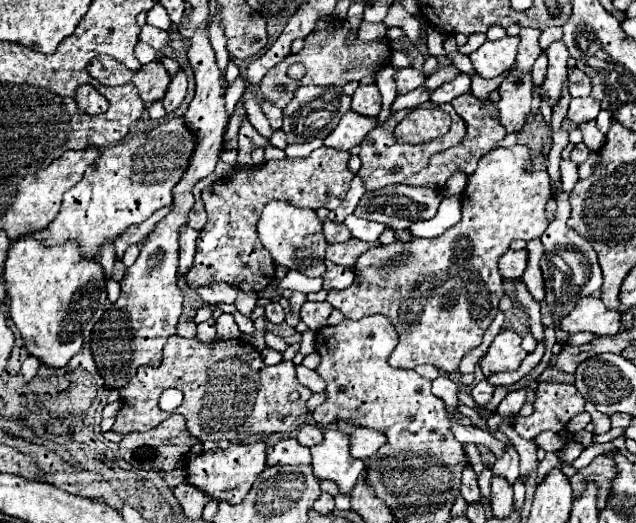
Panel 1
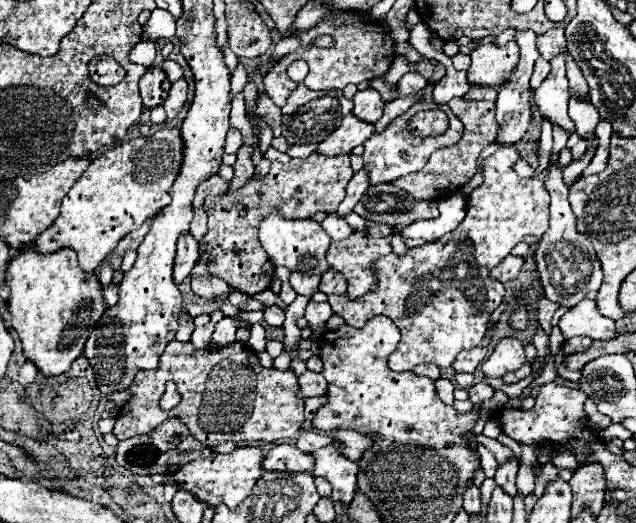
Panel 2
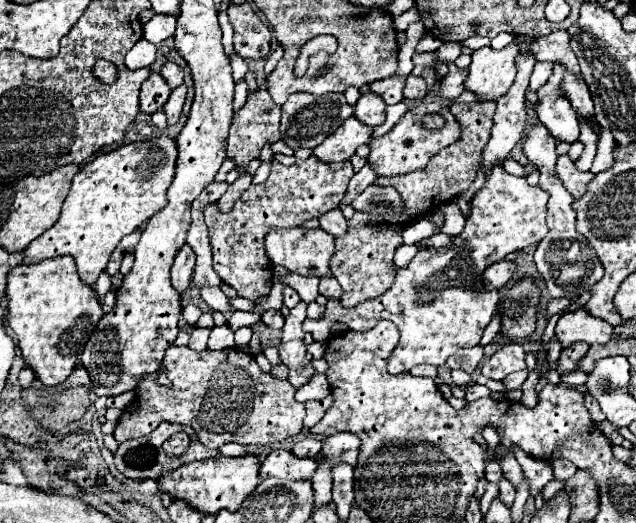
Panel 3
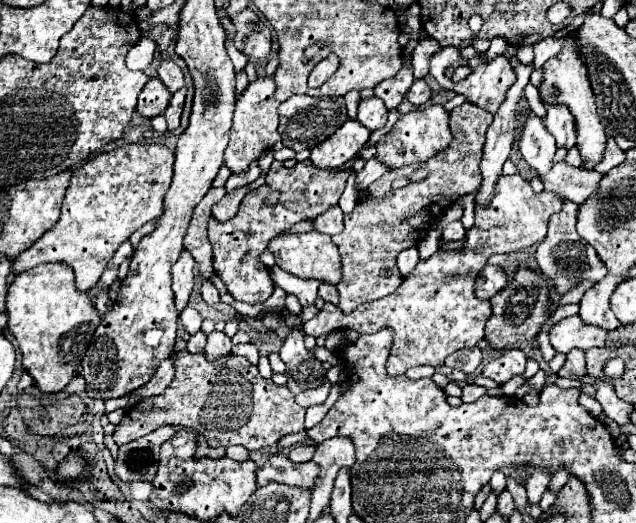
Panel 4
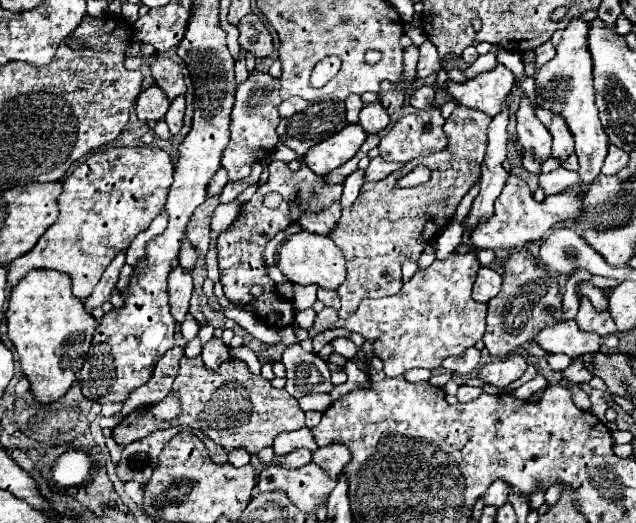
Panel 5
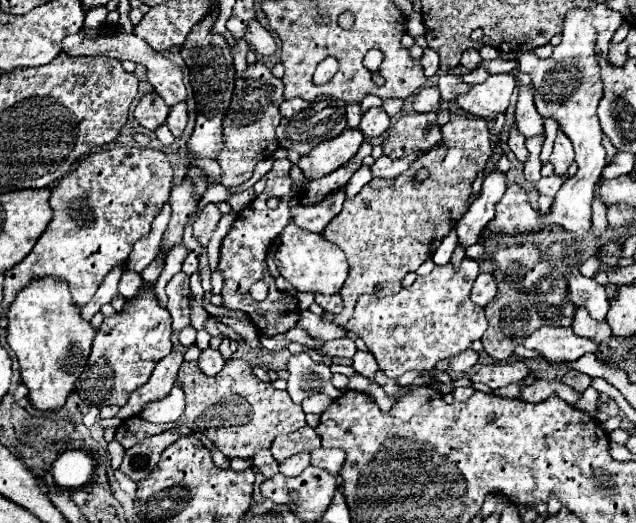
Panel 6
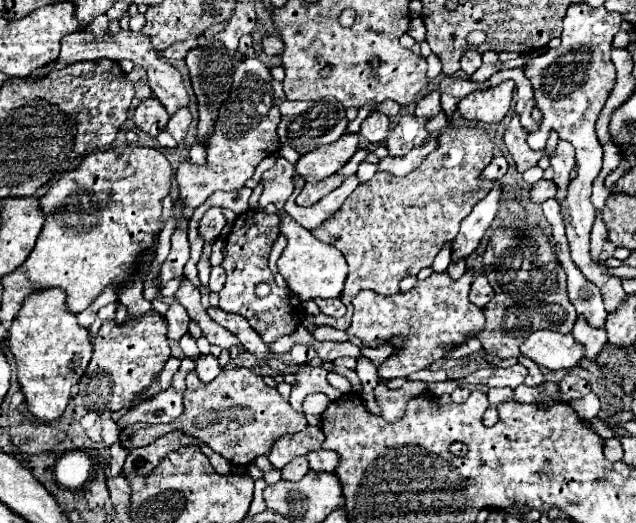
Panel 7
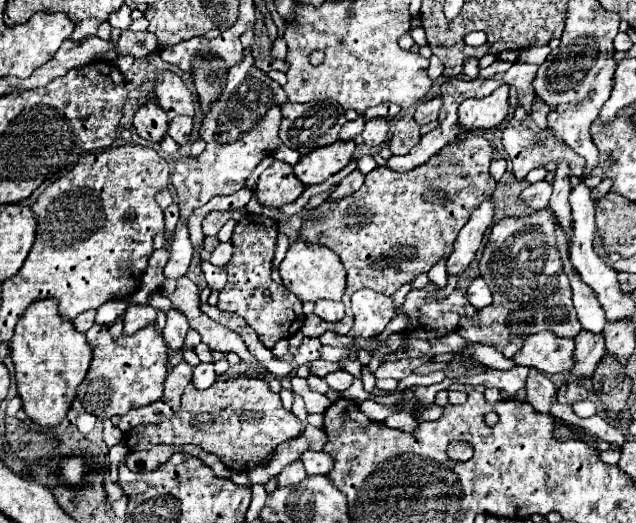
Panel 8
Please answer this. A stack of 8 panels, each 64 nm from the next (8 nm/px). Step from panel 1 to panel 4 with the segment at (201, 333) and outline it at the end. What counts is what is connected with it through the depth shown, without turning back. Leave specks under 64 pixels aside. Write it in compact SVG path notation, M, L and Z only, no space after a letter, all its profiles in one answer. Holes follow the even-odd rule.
M198 330L196 334L192 334L192 336L190 336L186 350L188 350L188 352L192 352L192 354L202 352L202 350L204 350L204 346L206 346L206 338L208 338L208 336L206 336L202 330Z

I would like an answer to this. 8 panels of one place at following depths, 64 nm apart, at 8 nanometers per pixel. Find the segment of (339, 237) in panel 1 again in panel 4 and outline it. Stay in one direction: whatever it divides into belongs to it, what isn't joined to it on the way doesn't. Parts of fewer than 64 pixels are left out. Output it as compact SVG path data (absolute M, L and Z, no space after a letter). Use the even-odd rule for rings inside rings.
M334 206L332 210L320 214L320 218L314 220L314 228L318 232L324 232L324 234L340 234L344 230L344 220L342 220L342 210L338 206Z

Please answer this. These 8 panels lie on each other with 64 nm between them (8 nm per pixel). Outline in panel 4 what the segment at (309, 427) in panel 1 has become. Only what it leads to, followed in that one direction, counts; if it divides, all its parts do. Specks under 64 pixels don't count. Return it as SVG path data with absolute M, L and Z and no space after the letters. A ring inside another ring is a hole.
M296 444L296 446L290 450L288 458L290 458L292 462L308 462L308 460L312 460L314 452L316 452L316 446L312 446L312 444Z

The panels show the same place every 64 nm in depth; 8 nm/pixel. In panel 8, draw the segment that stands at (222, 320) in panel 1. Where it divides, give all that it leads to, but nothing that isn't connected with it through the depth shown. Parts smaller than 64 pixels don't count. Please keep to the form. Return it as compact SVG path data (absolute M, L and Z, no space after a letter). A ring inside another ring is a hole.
M200 362L196 368L194 368L194 376L192 376L192 382L196 384L196 388L204 390L204 388L210 388L216 380L216 370L214 370L214 362Z

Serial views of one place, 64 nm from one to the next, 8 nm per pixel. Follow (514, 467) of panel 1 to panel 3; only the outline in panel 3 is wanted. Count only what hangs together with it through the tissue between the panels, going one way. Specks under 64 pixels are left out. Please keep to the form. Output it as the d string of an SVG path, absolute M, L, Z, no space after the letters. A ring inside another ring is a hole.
M502 476L502 478L500 478L500 482L498 482L498 488L500 488L500 498L504 500L504 504L512 506L514 496L516 496L516 490L514 490L512 482L510 482L506 476Z

